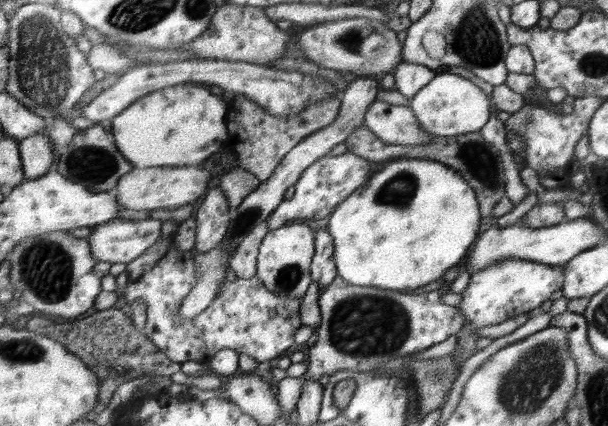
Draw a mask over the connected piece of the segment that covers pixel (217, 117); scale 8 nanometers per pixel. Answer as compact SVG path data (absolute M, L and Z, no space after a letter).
M180 83L172 87L156 91L154 95L146 95L146 99L138 99L130 111L124 111L122 115L117 115L112 119L111 129L117 139L118 151L130 163L136 167L186 167L186 165L196 165L204 159L208 159L218 147L224 143L224 139L229 137L226 131L226 103L224 98L218 99L216 94L212 95L204 86Z

